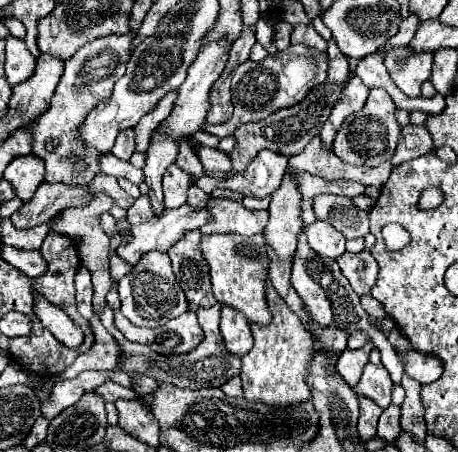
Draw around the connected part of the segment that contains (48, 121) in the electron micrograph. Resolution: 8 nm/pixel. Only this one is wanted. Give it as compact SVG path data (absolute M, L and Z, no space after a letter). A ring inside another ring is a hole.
M135 32L123 36L105 36L95 42L85 44L75 52L73 58L65 62L65 72L57 84L57 90L51 98L49 110L35 120L31 154L45 162L45 182L67 184L67 186L87 186L101 172L99 150L87 150L79 142L79 126L83 118L103 100L111 98L113 84L125 74L125 64L131 56L131 42Z

